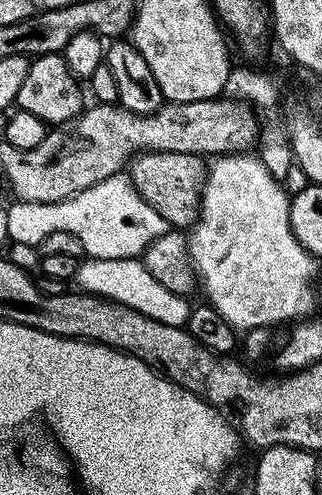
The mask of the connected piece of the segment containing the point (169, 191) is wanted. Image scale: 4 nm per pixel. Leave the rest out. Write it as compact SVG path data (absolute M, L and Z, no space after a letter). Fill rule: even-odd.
M147 151L131 161L128 177L139 196L168 222L169 227L184 230L197 221L207 169L207 163L201 155Z

